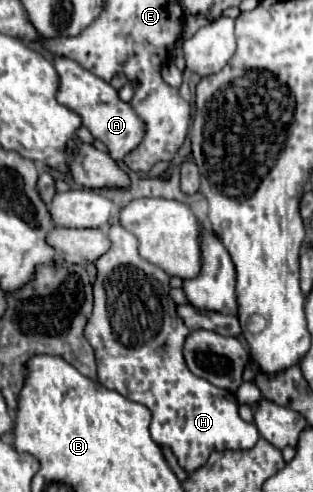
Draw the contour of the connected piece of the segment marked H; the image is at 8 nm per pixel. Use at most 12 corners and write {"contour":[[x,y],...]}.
{"contour":[[110,225],[84,331],[98,383],[152,411],[188,473],[252,449],[234,393],[190,373],[170,277]]}

